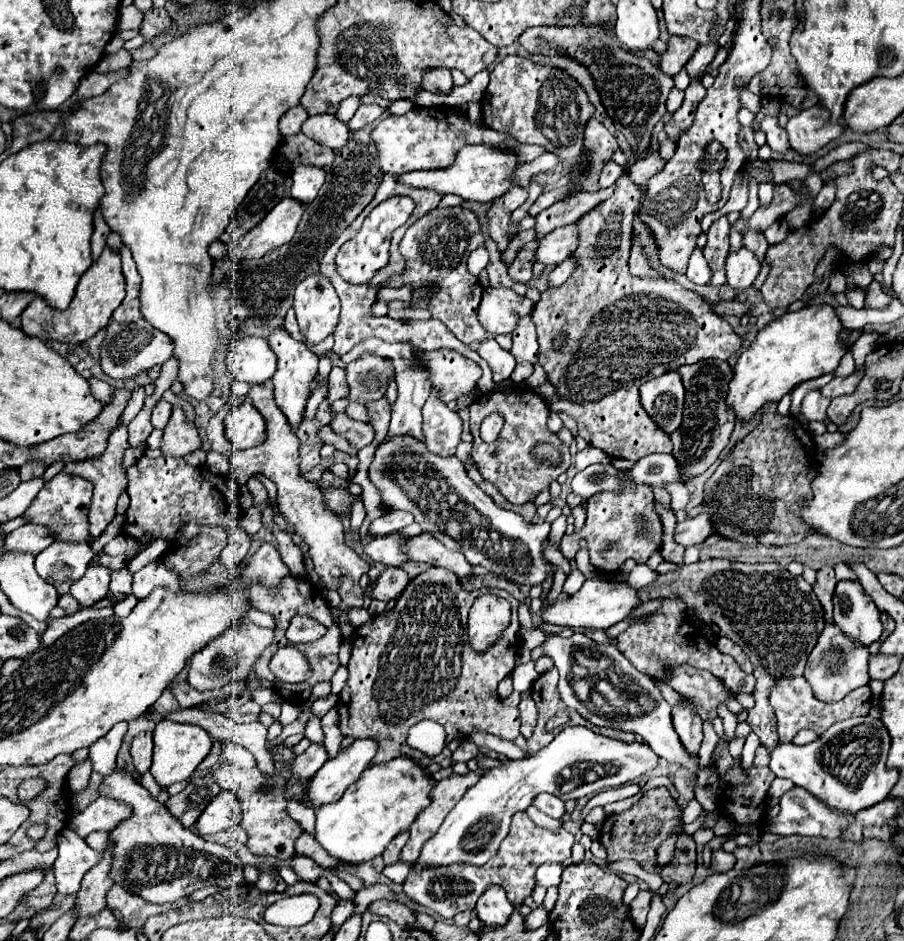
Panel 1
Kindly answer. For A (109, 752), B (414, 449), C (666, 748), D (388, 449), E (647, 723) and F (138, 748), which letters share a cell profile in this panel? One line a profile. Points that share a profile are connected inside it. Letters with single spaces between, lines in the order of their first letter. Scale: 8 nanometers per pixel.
A
B D
C E
F

